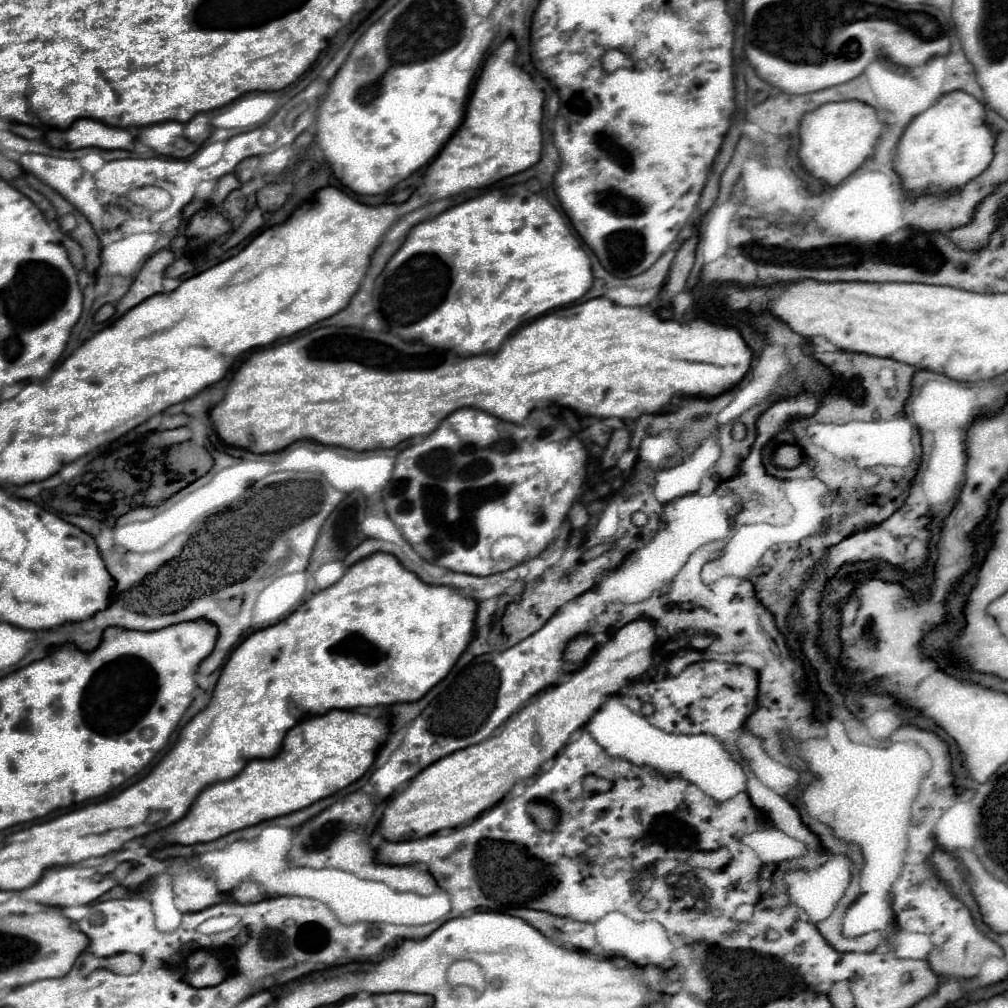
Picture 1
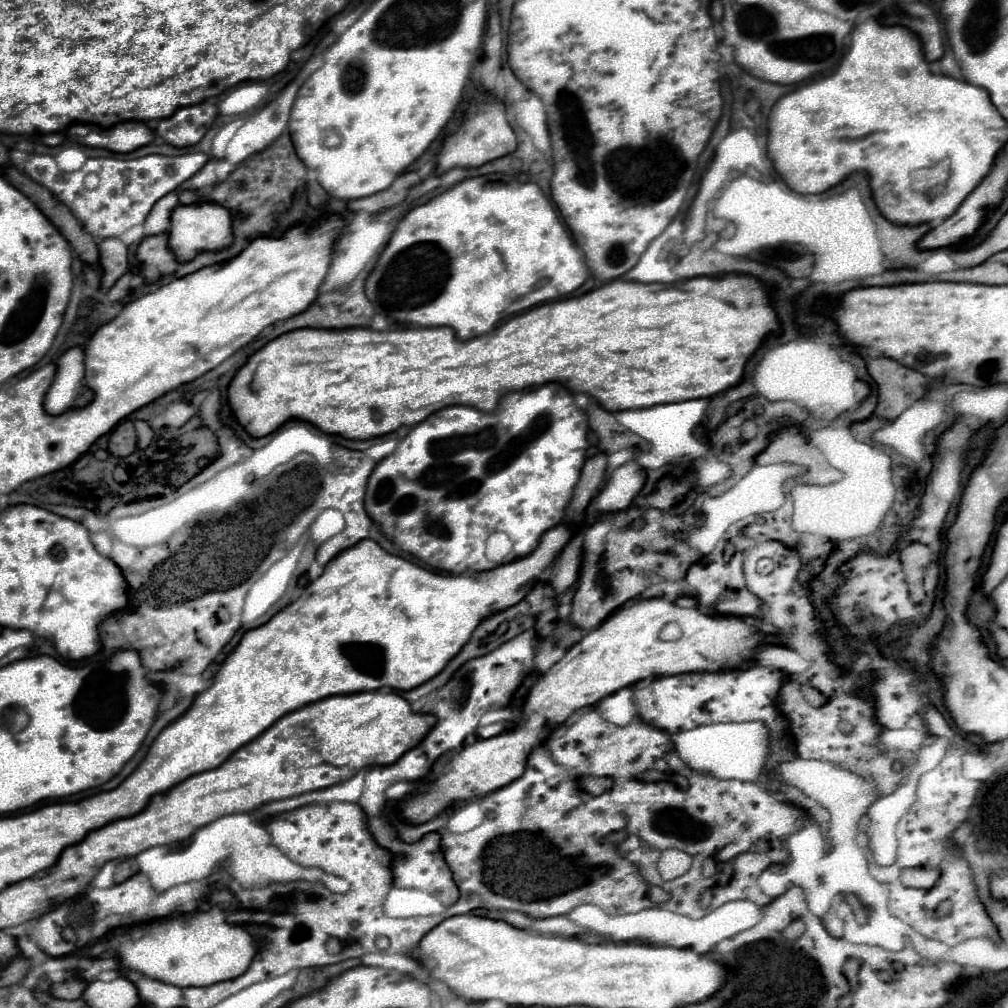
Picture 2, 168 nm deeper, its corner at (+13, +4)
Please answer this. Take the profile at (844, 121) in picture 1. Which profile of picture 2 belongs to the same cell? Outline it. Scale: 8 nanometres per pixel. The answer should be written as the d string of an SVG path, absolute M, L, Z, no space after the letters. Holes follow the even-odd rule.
M869 19L869 21L865 21L863 25L859 25L859 27L855 27L853 29L853 33L851 33L851 49L849 49L849 53L845 55L845 59L843 59L843 63L837 67L837 71L835 73L830 73L827 76L821 76L815 79L815 81L809 81L807 84L802 84L797 91L793 91L793 93L789 93L789 95L785 95L785 97L781 97L775 105L773 105L773 109L771 109L771 115L769 115L769 143L767 143L767 153L769 153L769 159L773 161L773 165L775 165L775 169L777 169L777 173L783 177L783 181L793 189L793 191L797 191L797 193L823 193L823 191L827 191L827 189L831 189L833 185L837 185L843 177L847 177L849 173L853 173L853 171L857 171L857 169L865 169L865 171L869 171L869 175L871 175L871 189L873 189L873 199L875 199L875 203L877 203L877 207L879 207L879 211L889 219L889 221L893 221L893 223L909 223L909 225L917 225L917 223L937 223L937 221L943 221L945 217L949 217L949 215L953 215L955 213L955 209L963 203L963 199L979 185L979 181L989 173L989 169L991 169L991 165L993 165L993 161L995 161L995 155L999 153L999 149L1001 149L1001 143L997 143L997 141L993 141L989 135L987 135L987 131L989 129L997 129L997 127L1005 127L1005 121L1003 121L1003 117L997 113L997 109L993 107L993 103L989 101L989 95L987 95L987 91L985 89L981 89L981 87L975 87L975 85L969 85L969 83L965 83L965 81L957 81L957 79L953 79L953 77L945 77L945 75L931 75L929 71L927 71L927 61L923 59L923 53L921 53L921 45L919 45L919 39L911 33L911 31L907 31L905 27L881 27L875 19ZM913 91L913 93L911 93ZM949 157L949 161L951 161L951 167L949 167L949 163L947 161L943 161L943 159L947 159ZM935 165L935 167L933 167ZM923 167L931 167L931 169L923 169ZM919 169L919 171L917 171ZM911 171L915 171L913 173L913 179L911 179ZM951 171L951 173L949 173ZM947 173L949 173L949 177L947 177ZM947 179L947 181L945 181ZM911 183L913 183L913 187L911 187ZM943 183L945 183L945 189L943 189L943 193L939 193L941 191L941 187L943 187ZM917 189L917 191L915 191ZM923 191L923 193L921 193ZM925 193L939 193L939 195L935 195L935 197L927 197Z

